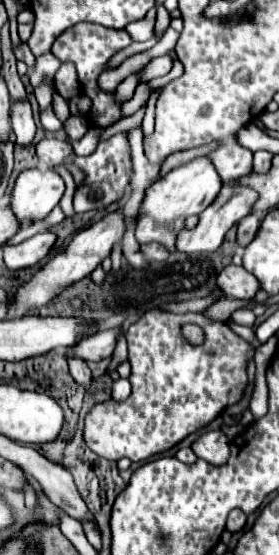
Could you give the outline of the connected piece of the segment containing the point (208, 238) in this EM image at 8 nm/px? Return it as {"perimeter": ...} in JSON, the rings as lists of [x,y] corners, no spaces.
{"perimeter":[[[223,185],[219,195],[215,197],[215,201],[199,213],[199,223],[195,229],[185,229],[179,233],[177,239],[177,251],[183,253],[211,253],[215,251],[221,243],[225,233],[231,229],[231,225],[235,225],[239,219],[247,217],[247,213],[251,213],[251,203],[255,203],[255,191],[251,191],[249,187],[227,187]]]}

